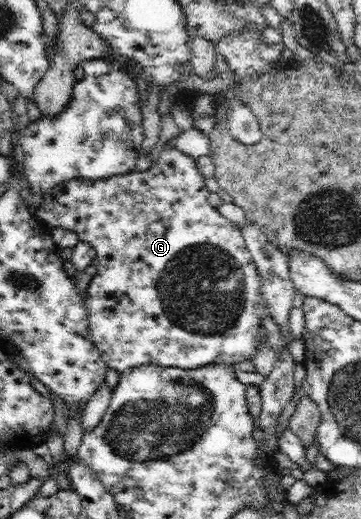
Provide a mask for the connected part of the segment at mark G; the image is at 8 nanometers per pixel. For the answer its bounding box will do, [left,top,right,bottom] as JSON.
[37,146,267,373]

